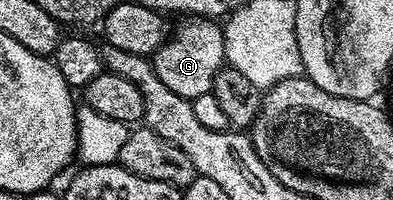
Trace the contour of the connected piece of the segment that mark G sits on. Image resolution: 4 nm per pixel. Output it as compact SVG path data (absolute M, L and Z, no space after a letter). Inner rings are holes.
M189 17L180 27L171 31L167 42L162 43L151 55L154 72L162 79L162 84L170 88L170 92L178 92L178 96L194 99L203 94L212 93L214 76L219 70L225 69L226 44L224 43L224 28L219 21Z

